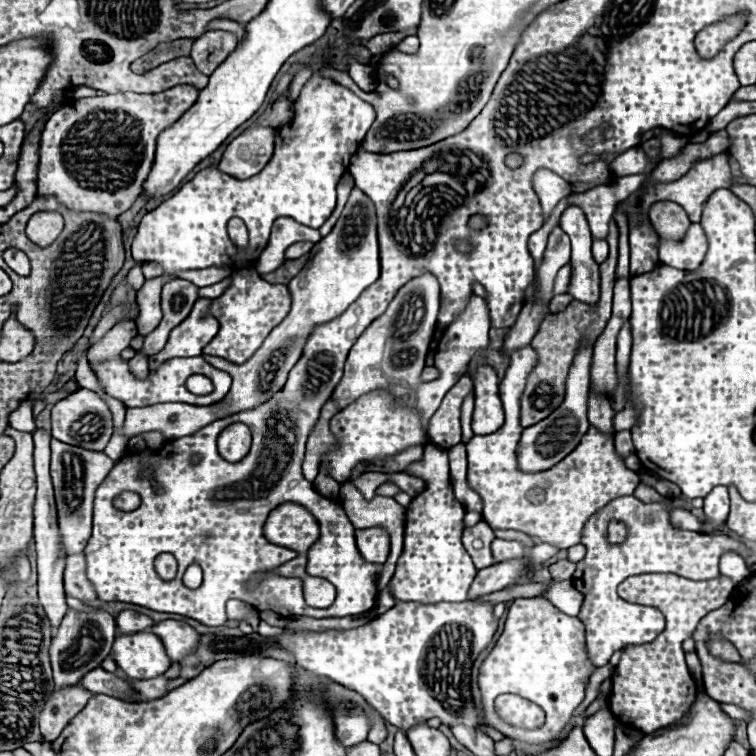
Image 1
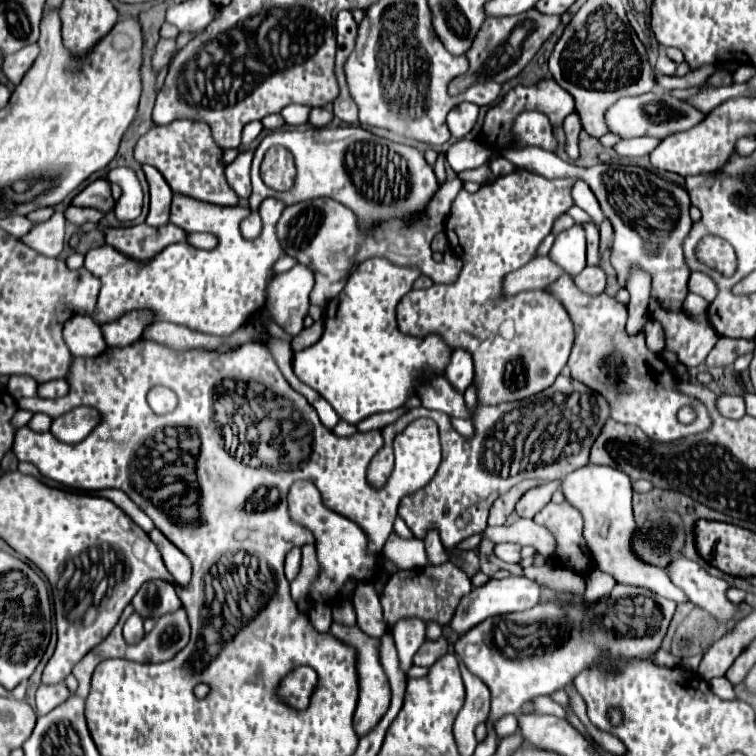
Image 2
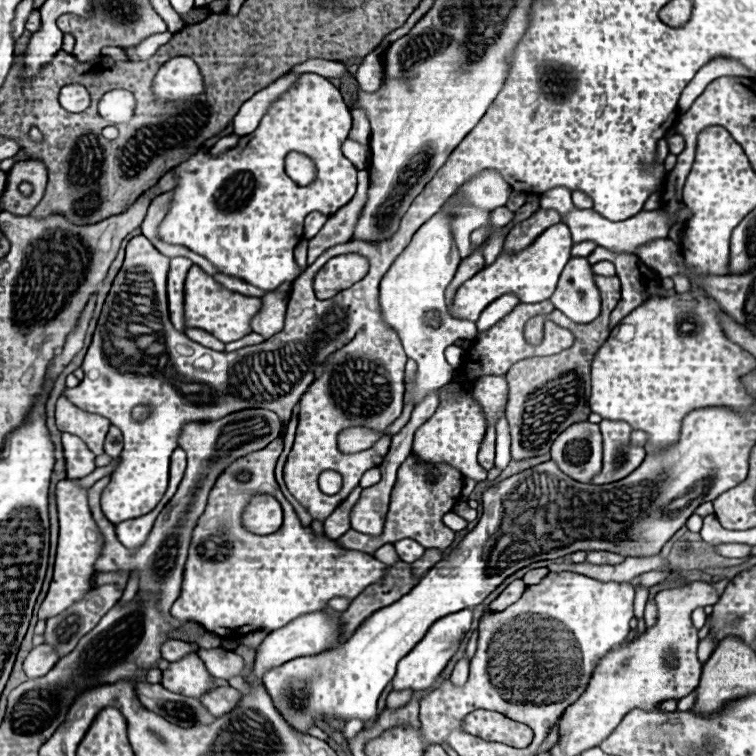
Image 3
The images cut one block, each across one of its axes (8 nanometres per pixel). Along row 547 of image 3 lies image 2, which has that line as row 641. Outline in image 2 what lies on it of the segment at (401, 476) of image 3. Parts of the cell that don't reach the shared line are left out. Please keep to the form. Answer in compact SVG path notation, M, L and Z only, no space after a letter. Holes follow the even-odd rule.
M332 624L330 634L356 650L356 674L358 674L360 696L358 696L356 714L354 714L354 730L358 736L362 736L376 726L376 722L382 718L382 714L386 714L388 704L390 704L390 684L388 684L386 672L382 670L382 662L380 662L380 640L362 634L358 626L350 628L344 624ZM440 636L438 640L426 638L426 640L422 642L422 646L418 648L418 652L414 654L414 664L430 668L430 666L432 666L438 658L442 658L446 652L448 652L448 640L446 640L446 636Z

